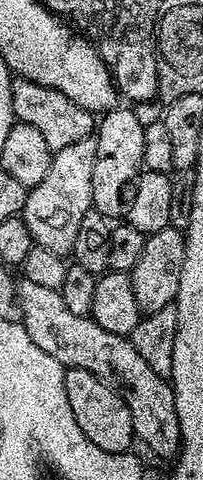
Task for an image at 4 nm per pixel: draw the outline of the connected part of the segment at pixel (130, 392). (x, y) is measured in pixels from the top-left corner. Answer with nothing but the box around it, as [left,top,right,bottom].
[16,279,180,458]

